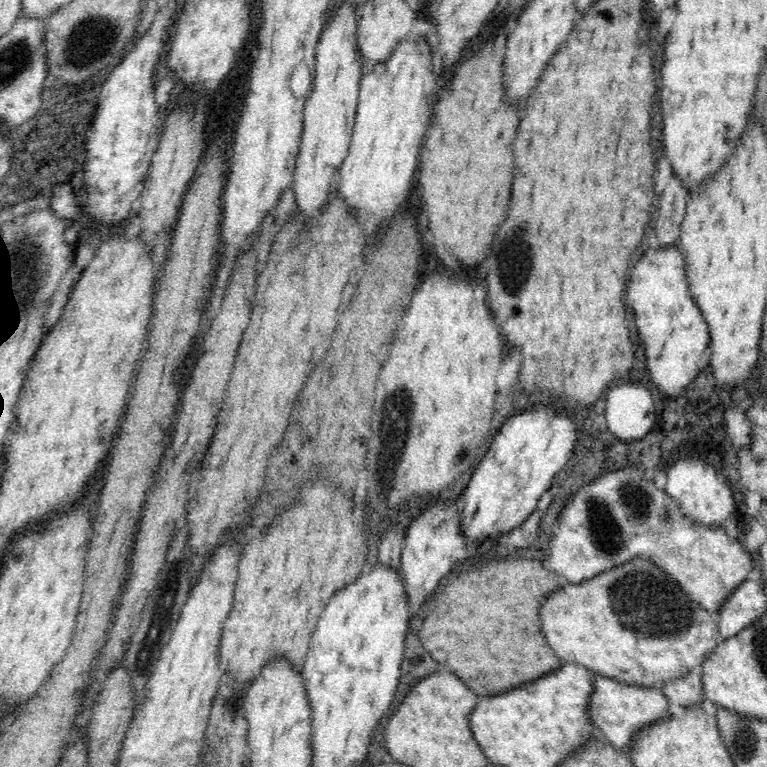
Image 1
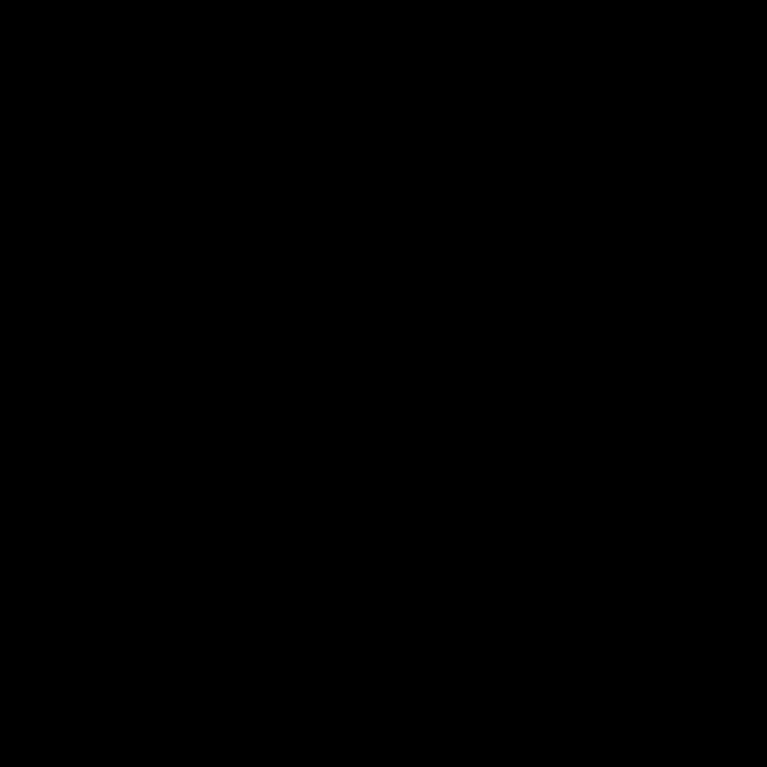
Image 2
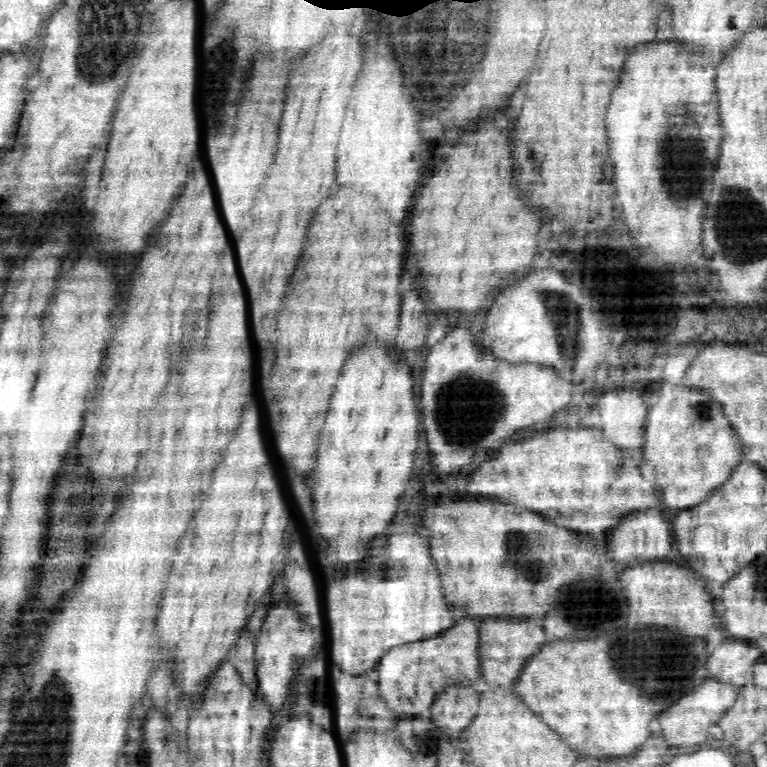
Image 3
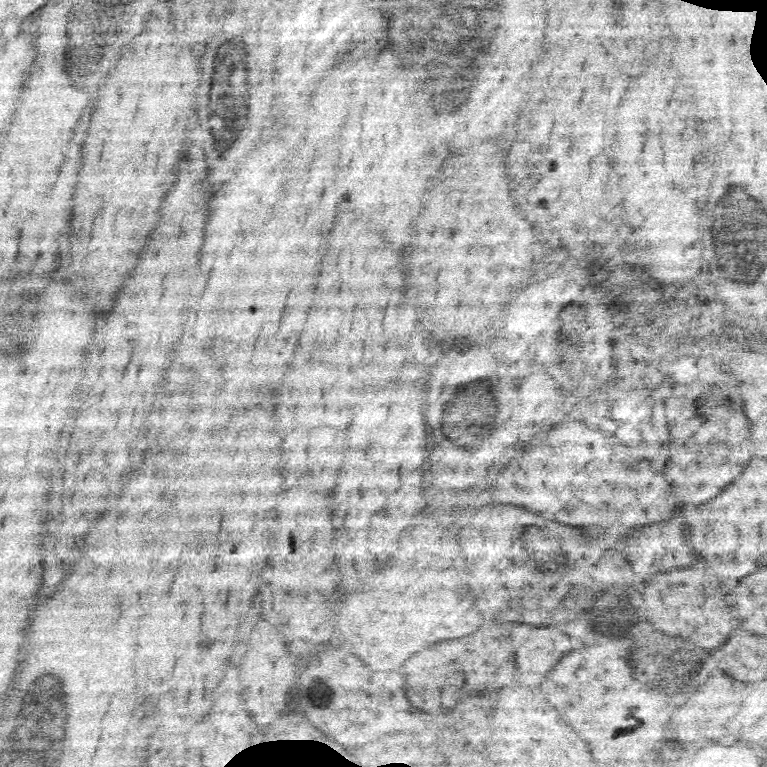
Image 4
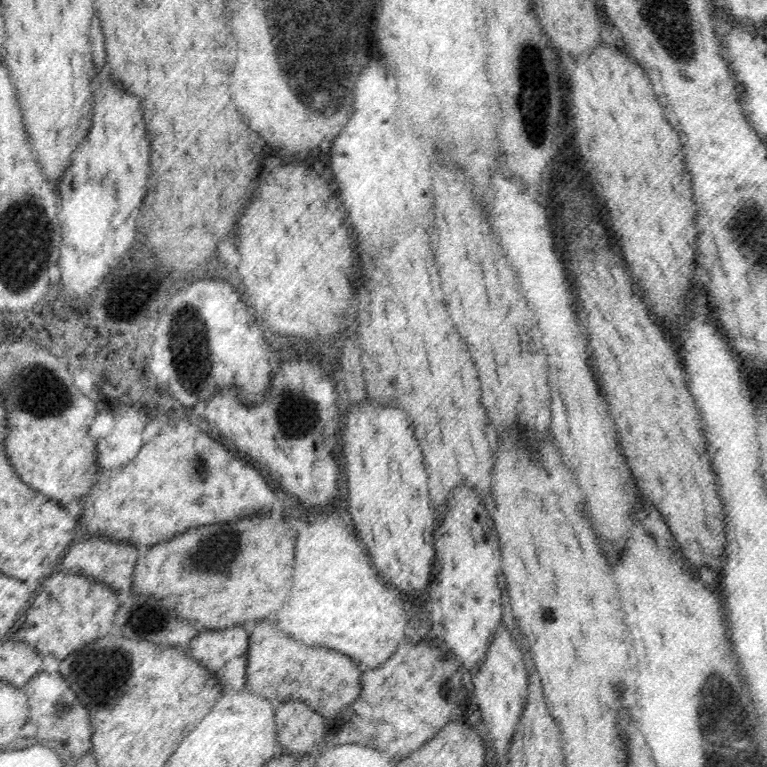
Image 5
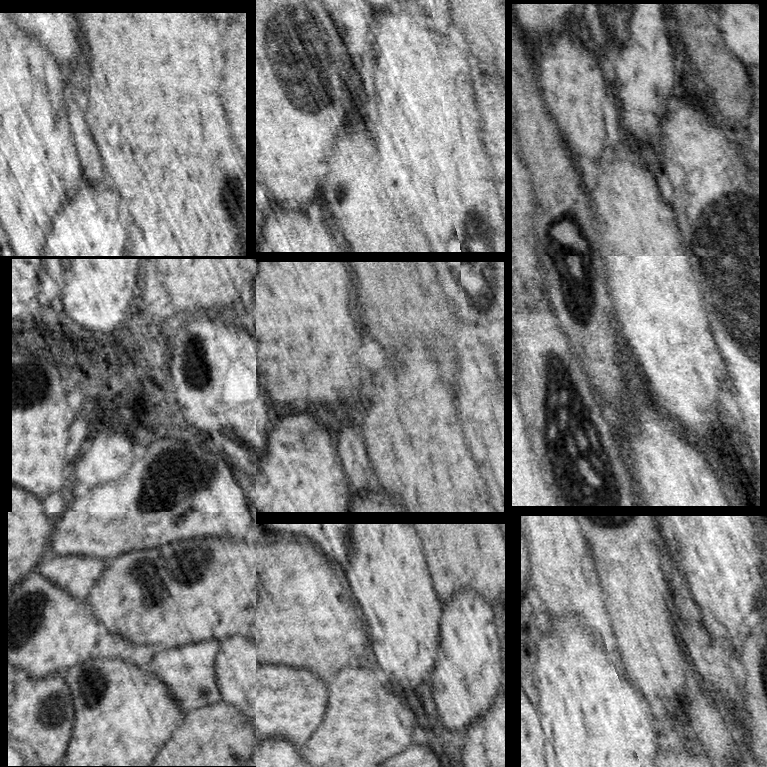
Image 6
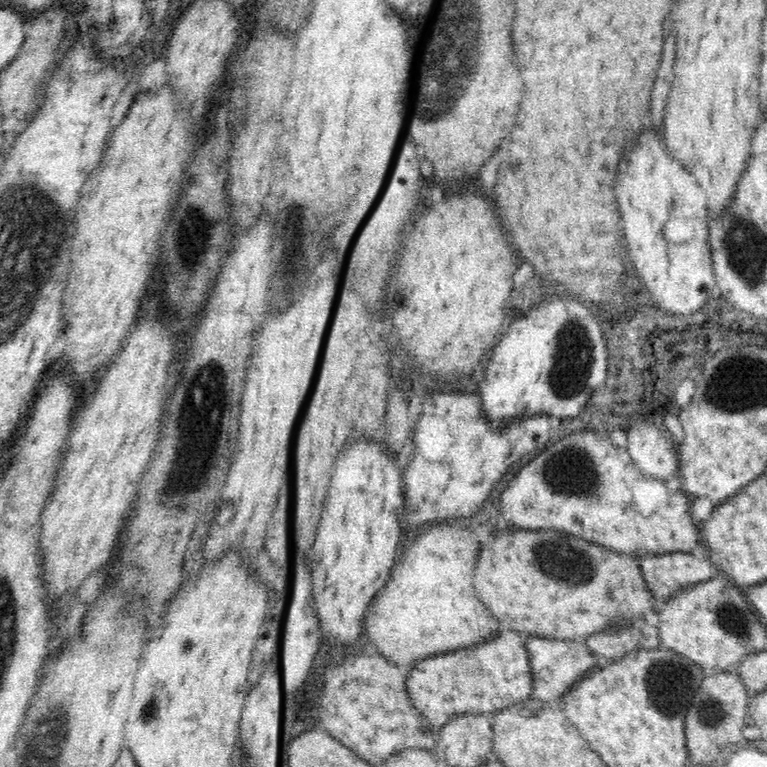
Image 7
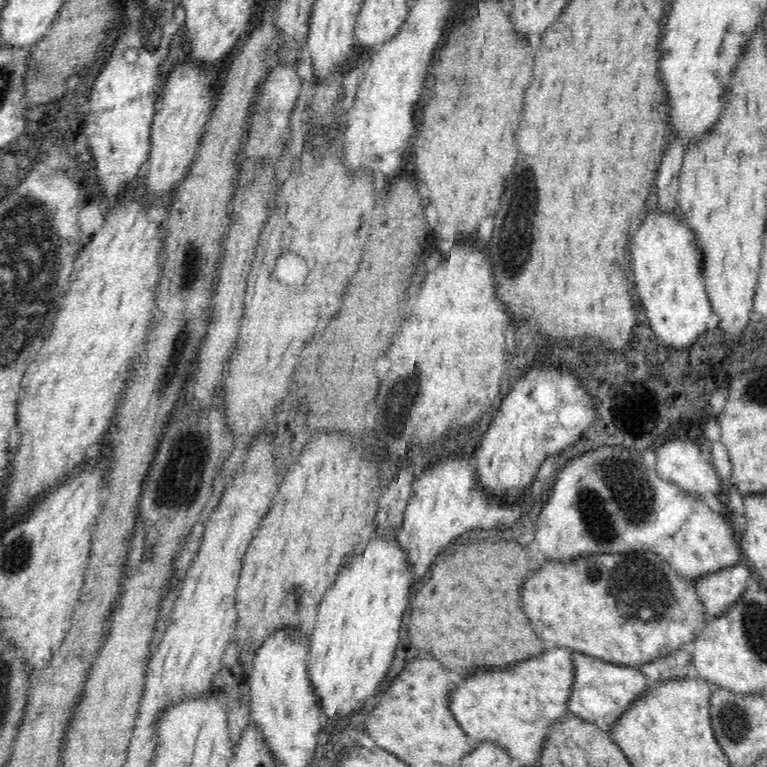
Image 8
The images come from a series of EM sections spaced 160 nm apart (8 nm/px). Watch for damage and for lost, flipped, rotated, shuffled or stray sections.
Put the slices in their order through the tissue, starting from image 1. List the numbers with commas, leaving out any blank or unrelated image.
1, 8, 6, 7, 5, 4, 3

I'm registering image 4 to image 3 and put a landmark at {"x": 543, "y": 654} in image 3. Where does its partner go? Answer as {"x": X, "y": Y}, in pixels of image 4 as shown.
{"x": 555, "y": 652}

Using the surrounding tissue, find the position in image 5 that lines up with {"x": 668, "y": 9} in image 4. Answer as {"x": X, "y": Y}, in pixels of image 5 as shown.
{"x": 98, "y": 9}

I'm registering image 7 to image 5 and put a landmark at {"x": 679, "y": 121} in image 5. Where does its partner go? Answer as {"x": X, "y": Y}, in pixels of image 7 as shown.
{"x": 92, "y": 122}

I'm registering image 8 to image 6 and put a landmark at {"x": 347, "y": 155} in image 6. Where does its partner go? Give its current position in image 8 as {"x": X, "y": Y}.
{"x": 409, "y": 174}

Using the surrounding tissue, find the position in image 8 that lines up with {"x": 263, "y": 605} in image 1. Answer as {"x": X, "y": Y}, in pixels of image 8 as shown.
{"x": 262, "y": 612}

